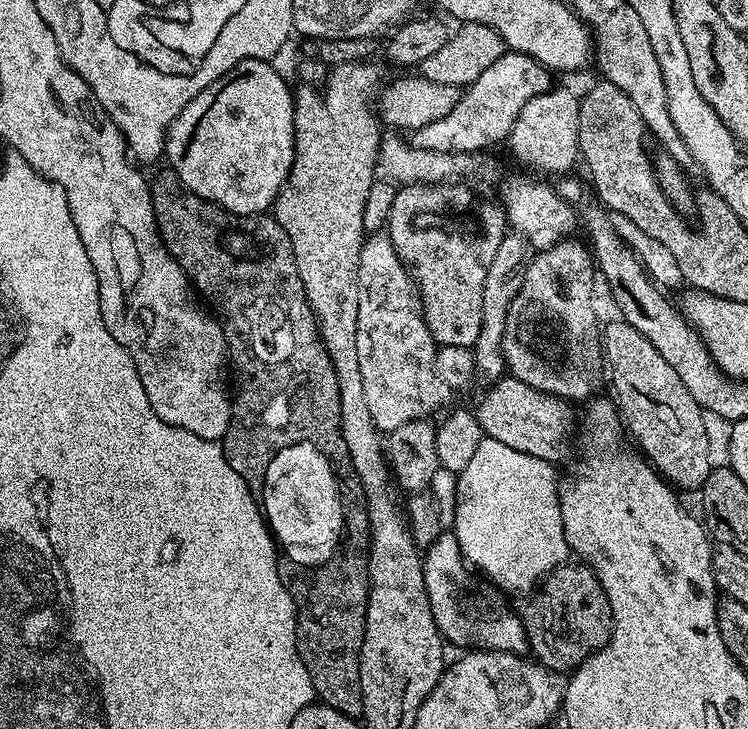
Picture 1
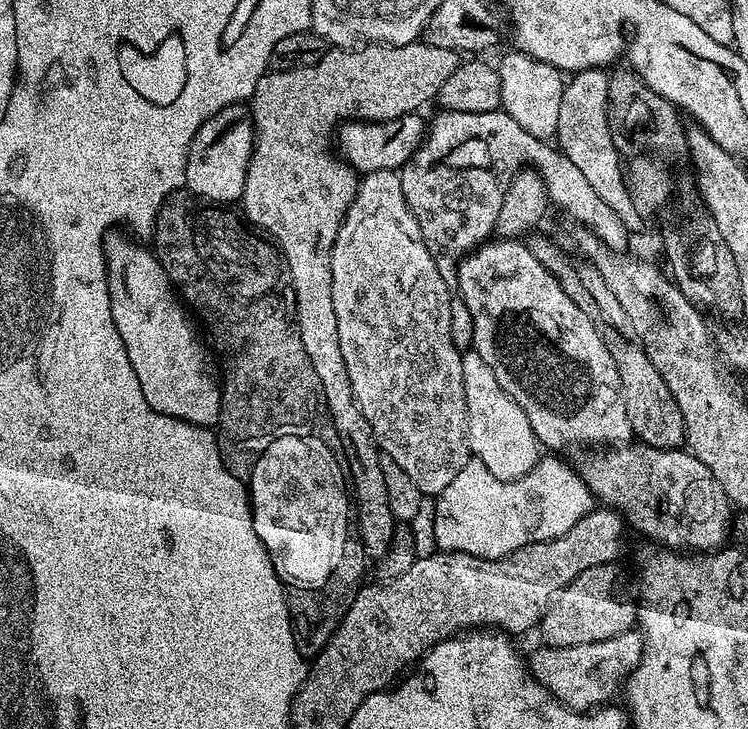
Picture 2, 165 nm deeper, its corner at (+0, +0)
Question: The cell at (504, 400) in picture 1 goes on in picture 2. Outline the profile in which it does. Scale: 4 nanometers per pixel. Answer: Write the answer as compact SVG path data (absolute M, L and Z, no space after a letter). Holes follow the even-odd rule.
M625 442L619 446L608 446L603 450L588 450L578 463L580 477L592 491L593 497L601 505L615 508L629 525L632 524L644 536L657 540L657 545L668 550L679 550L684 554L707 554L719 549L730 532L732 505L722 486L698 462L698 458L687 450L675 448L651 448L641 442Z

